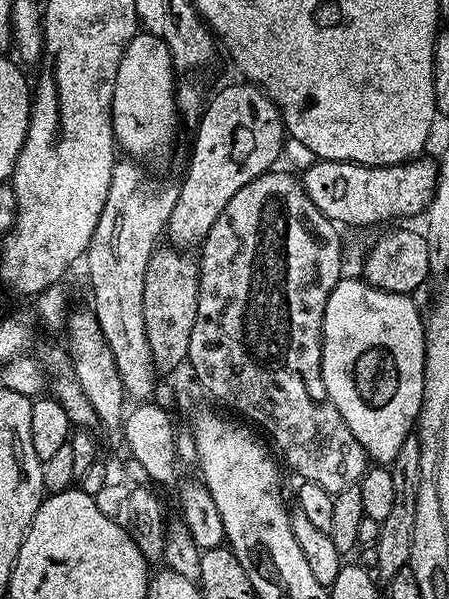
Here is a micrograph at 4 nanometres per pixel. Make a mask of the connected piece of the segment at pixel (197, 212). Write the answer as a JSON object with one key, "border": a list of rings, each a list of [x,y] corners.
{"border":[[[241,83],[242,85],[230,85],[227,89],[222,89],[214,98],[209,98],[208,104],[203,108],[201,118],[196,126],[198,138],[194,141],[194,150],[190,153],[190,166],[186,169],[186,178],[181,178],[180,188],[178,191],[178,202],[170,216],[170,222],[166,224],[166,233],[170,237],[169,244],[177,247],[182,251],[190,251],[194,248],[201,246],[202,242],[206,240],[208,231],[212,231],[212,223],[216,223],[216,219],[220,219],[220,211],[224,211],[224,207],[228,207],[228,199],[232,199],[232,195],[236,195],[236,191],[240,191],[240,187],[244,187],[248,183],[252,183],[252,179],[256,179],[260,175],[271,172],[275,168],[274,165],[283,156],[283,142],[286,141],[288,134],[286,126],[282,123],[282,113],[278,106],[253,83]]]}

